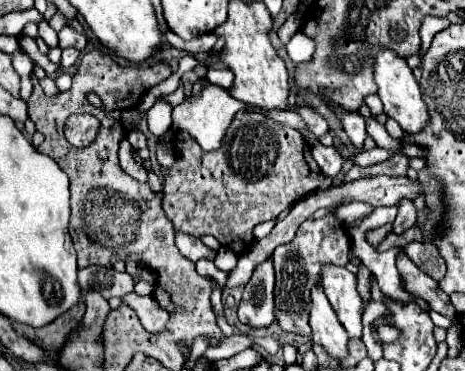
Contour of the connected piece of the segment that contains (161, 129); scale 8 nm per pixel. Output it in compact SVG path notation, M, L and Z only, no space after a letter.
M158 99L148 111L146 111L146 119L148 119L148 127L152 131L152 135L160 137L164 135L170 127L172 127L172 105L164 99Z

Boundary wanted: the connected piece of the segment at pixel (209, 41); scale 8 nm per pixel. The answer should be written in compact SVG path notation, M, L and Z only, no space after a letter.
M168 31L166 39L168 39L168 43L170 43L172 47L176 47L176 49L180 49L180 51L186 51L186 53L190 53L190 55L208 53L208 51L212 51L212 47L214 47L216 41L218 41L212 33L200 35L200 37L190 39L190 41L184 41L184 39L180 39L176 33L172 33L172 31Z

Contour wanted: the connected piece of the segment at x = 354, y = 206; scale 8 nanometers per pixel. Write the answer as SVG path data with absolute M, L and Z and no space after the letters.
M348 203L348 205L340 205L340 207L336 207L334 209L334 215L336 215L336 219L338 221L356 221L356 219L360 219L362 215L366 215L366 213L370 213L372 209L370 207L366 207L364 203Z

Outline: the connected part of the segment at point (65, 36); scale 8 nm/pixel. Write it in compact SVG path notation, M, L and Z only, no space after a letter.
M66 23L58 31L58 39L60 39L60 47L75 47L80 51L84 50L88 44L86 36L74 31L70 23Z

